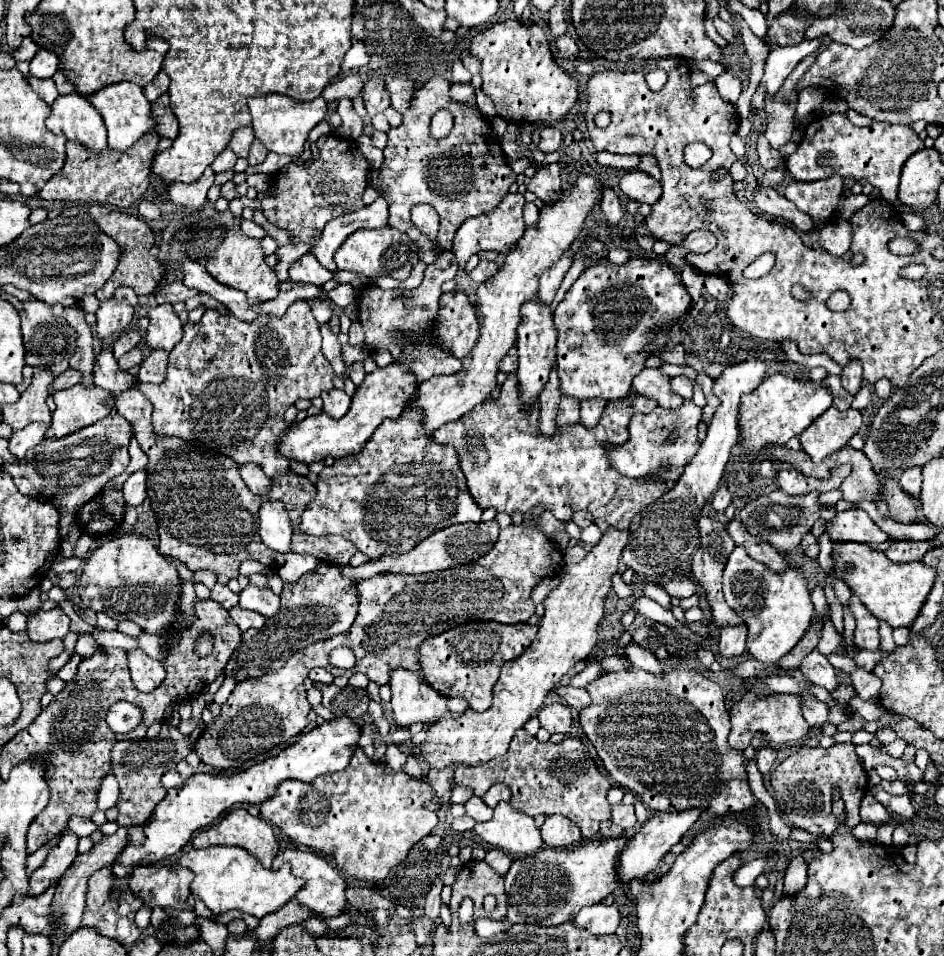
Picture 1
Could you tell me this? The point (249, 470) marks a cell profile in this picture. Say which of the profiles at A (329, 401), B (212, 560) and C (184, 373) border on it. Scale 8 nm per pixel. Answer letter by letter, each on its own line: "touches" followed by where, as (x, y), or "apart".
A: apart
B: touches (245, 483)
C: touches (259, 466)

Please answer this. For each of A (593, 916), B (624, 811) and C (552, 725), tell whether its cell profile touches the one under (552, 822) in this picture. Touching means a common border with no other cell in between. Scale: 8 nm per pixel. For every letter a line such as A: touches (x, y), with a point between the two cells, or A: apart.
A: apart
B: apart
C: apart

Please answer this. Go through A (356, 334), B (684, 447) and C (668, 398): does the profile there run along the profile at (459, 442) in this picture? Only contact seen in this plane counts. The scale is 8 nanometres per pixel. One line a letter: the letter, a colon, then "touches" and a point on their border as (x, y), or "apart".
A: apart
B: touches (622, 442)
C: touches (645, 396)

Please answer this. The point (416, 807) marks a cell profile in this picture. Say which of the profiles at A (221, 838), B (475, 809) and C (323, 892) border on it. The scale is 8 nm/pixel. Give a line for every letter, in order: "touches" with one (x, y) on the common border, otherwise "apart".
A: touches (268, 822)
B: apart
C: touches (324, 856)

